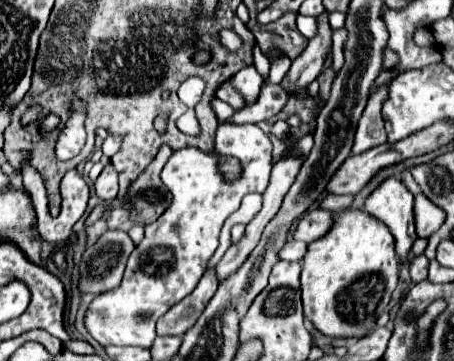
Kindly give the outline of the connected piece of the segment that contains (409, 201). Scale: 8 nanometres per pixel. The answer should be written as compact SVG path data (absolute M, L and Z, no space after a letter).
M391 177L381 183L365 201L365 213L385 223L395 237L395 249L401 263L411 257L411 247L417 239L413 221L413 195L401 183L401 179Z

